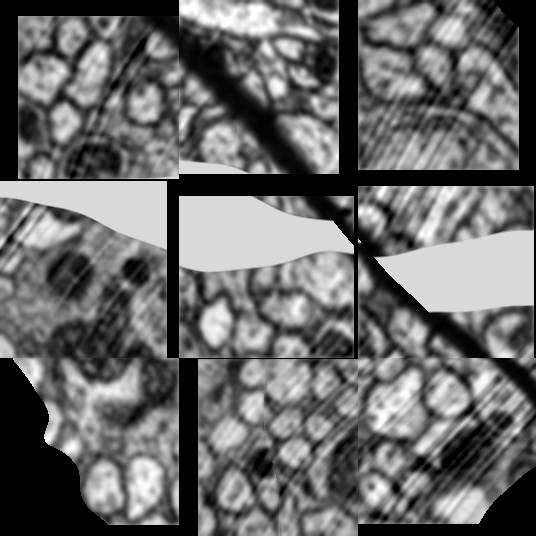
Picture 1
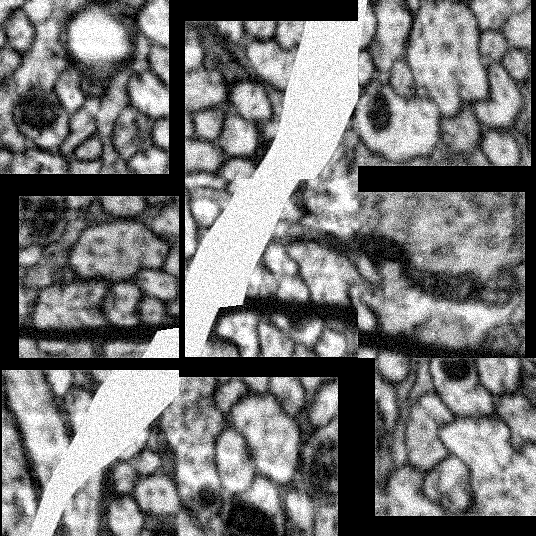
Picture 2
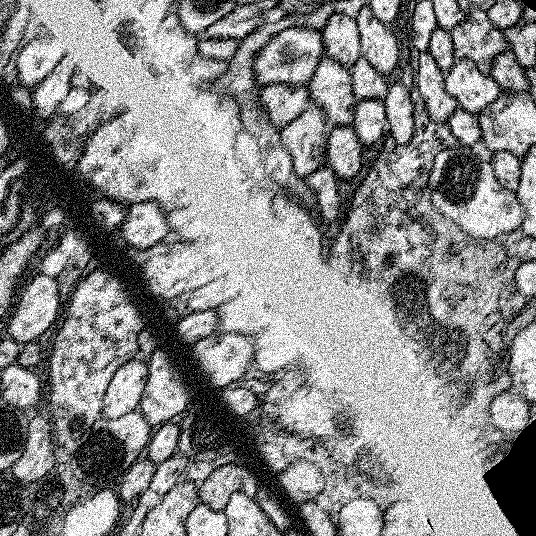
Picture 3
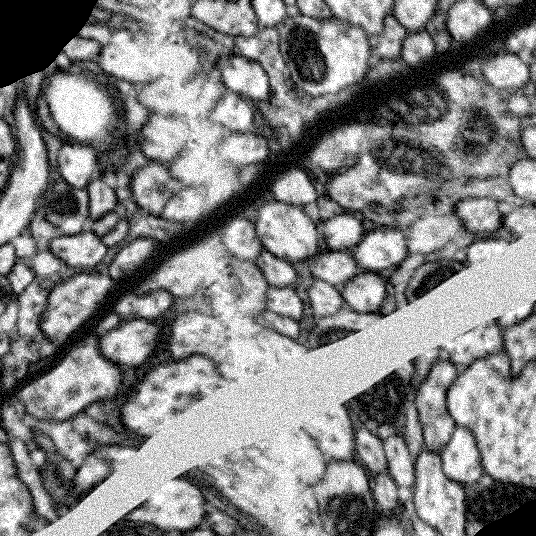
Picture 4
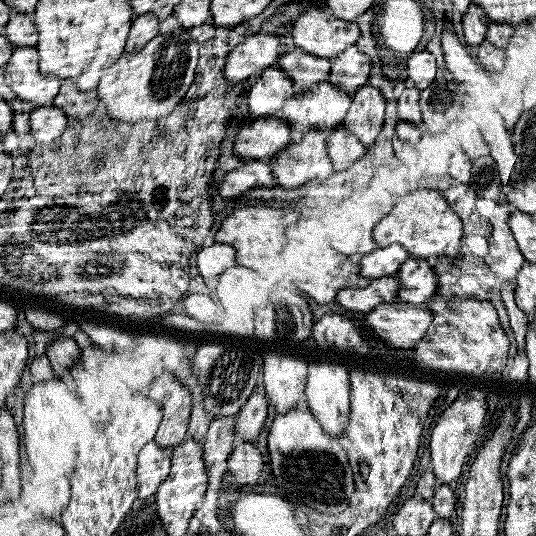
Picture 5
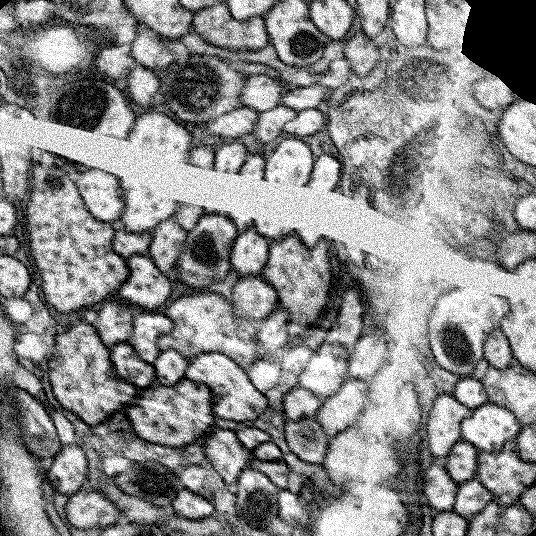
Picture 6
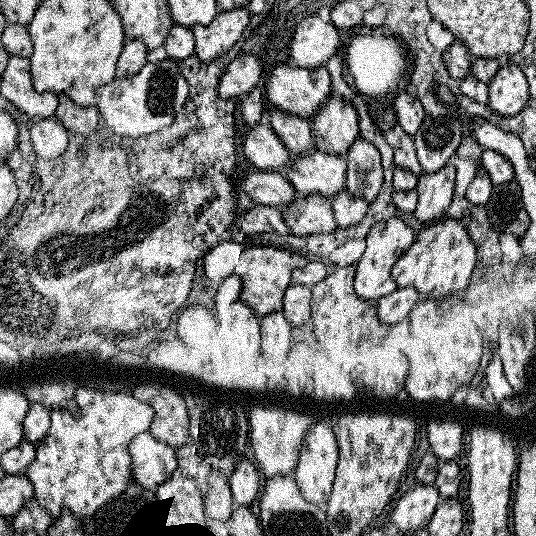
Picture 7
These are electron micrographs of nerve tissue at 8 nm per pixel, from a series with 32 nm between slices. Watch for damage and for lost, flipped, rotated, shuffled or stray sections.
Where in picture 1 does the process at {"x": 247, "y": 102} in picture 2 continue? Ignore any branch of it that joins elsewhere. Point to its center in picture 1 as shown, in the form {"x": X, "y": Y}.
{"x": 145, "y": 96}

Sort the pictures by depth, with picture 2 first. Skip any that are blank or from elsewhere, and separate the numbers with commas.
2, 6, 7, 3, 5, 4, 1

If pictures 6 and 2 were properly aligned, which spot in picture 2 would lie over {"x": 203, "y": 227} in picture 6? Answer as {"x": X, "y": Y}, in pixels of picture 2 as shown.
{"x": 306, "y": 336}

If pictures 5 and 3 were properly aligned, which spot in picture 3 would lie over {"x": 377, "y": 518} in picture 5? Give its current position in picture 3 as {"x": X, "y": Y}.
{"x": 52, "y": 411}

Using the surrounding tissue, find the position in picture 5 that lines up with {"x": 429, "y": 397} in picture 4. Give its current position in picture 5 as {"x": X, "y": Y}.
{"x": 176, "y": 402}

